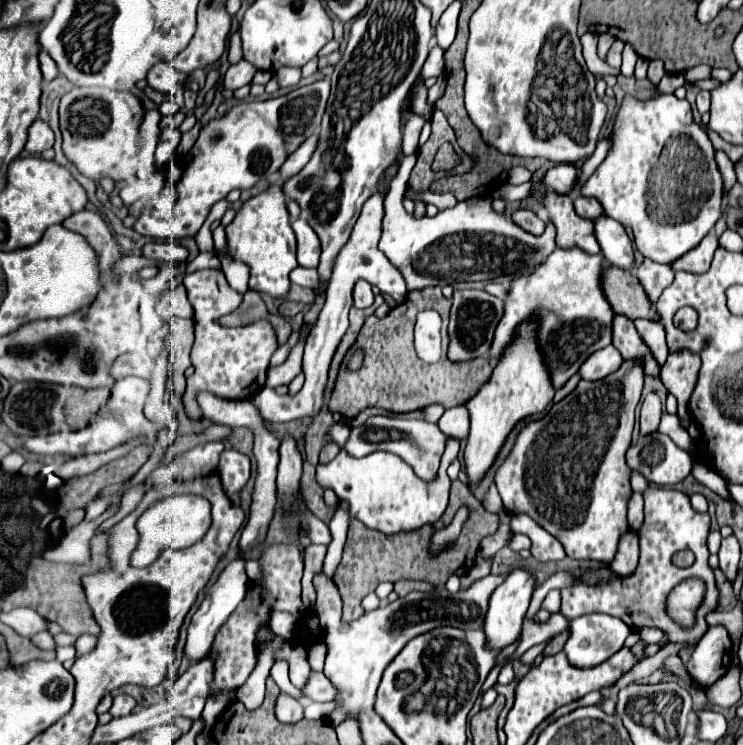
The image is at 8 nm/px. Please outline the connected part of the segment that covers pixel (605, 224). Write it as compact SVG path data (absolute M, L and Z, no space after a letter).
M611 217L595 219L595 237L601 245L605 259L621 269L633 269L635 265L635 247L621 223Z

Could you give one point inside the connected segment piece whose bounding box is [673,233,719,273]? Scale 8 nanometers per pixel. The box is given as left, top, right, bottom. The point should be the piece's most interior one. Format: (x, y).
(697, 260)

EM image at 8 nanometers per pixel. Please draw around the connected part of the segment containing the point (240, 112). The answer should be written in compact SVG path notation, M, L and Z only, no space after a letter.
M329 77L307 87L299 87L291 95L267 101L243 101L235 105L225 117L205 125L191 149L193 157L187 163L183 177L175 183L177 201L169 211L156 213L153 199L157 198L157 194L153 194L137 219L145 220L145 223L137 221L135 231L149 237L193 237L207 219L211 205L219 199L225 199L229 191L251 189L257 181L279 173L285 159L319 129L327 99Z

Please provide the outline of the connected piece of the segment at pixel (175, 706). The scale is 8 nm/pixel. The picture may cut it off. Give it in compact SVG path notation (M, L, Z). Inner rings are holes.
M211 653L193 663L169 689L167 703L175 715L199 719L211 691Z

